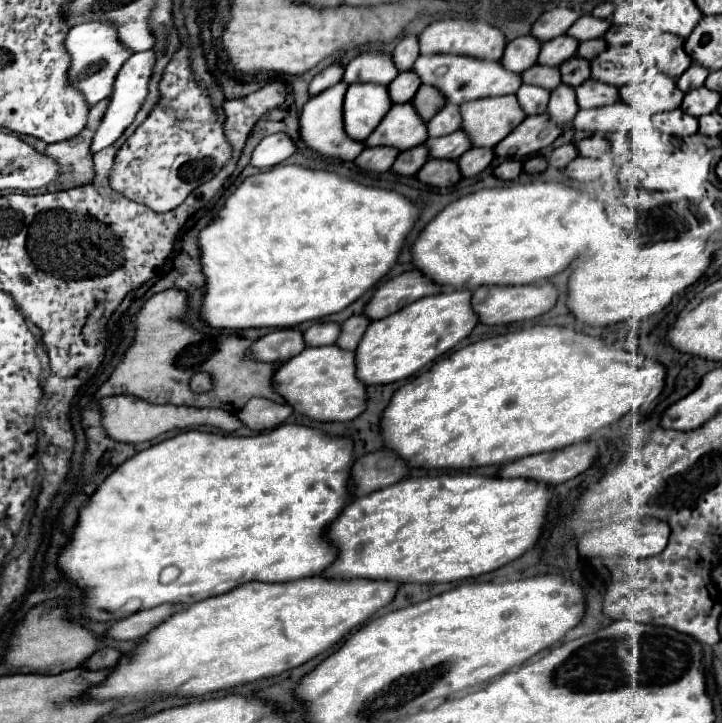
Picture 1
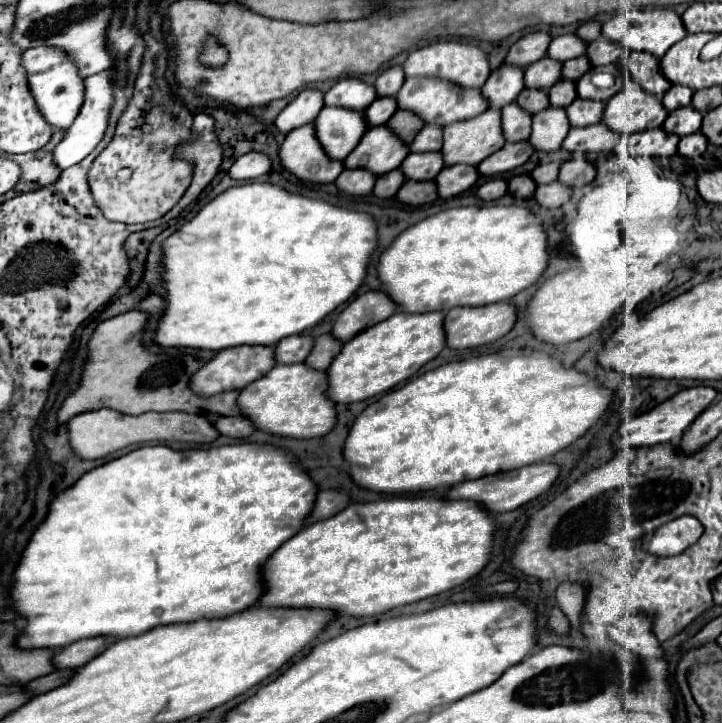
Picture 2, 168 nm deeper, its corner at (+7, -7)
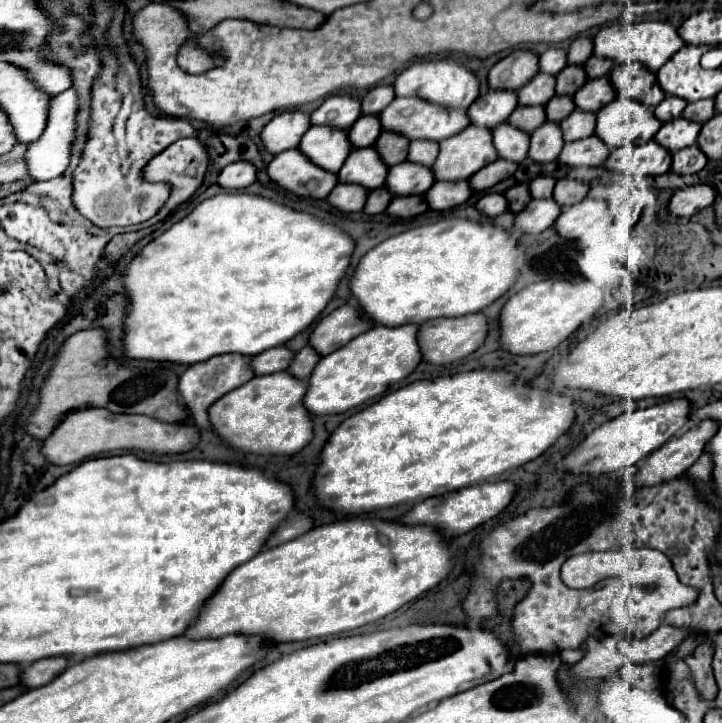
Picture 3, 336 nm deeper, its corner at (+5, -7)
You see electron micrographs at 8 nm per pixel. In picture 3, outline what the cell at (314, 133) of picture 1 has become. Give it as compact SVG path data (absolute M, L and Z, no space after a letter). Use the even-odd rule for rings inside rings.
M298 148L278 154L266 172L280 188L302 198L326 198L336 186L336 174L314 166Z

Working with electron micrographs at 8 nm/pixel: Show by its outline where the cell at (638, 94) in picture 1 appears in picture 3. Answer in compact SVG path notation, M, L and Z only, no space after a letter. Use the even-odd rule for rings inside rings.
M616 98L596 112L596 136L608 148L646 144L660 126L660 120L636 100Z

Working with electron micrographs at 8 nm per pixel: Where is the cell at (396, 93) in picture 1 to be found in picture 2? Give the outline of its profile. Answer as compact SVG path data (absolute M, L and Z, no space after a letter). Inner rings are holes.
M384 96L384 98L376 98L366 110L364 110L364 116L366 116L366 122L370 126L380 126L380 124L386 124L394 112L398 110L398 104L396 104L396 98L394 96Z

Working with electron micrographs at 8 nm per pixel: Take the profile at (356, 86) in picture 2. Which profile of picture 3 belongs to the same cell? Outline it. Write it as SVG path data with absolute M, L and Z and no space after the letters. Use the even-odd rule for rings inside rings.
M330 96L316 112L312 112L310 124L348 130L360 118L358 108L360 108L360 100L354 100L350 96Z

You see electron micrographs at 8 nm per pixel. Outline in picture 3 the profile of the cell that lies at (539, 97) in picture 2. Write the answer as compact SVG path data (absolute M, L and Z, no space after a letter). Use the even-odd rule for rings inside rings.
M518 106L508 120L514 128L522 130L522 132L534 132L538 126L542 126L546 122L546 114L542 106L530 106L530 108L522 108Z

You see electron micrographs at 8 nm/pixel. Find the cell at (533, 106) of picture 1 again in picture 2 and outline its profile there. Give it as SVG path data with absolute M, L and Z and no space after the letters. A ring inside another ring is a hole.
M516 102L506 104L502 108L502 128L506 142L516 140L528 140L530 138L530 126L532 126L532 114L520 108Z

